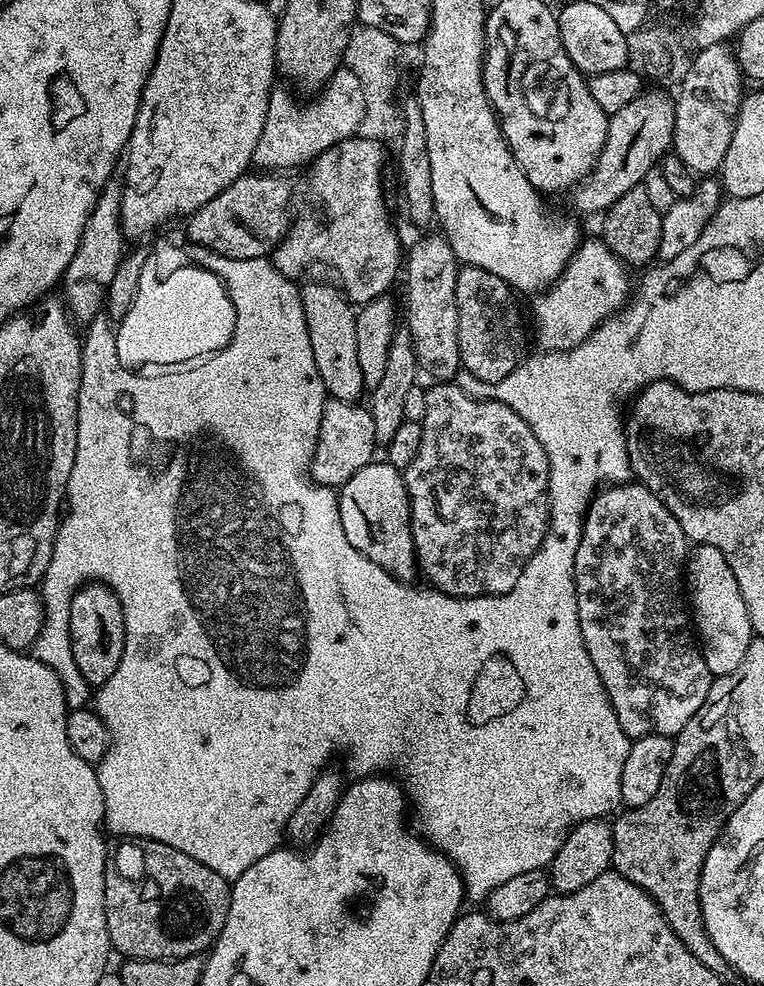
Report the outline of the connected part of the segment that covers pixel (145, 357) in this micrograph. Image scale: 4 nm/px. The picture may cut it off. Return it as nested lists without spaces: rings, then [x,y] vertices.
[[[166,243],[148,252],[139,279],[138,294],[130,310],[119,321],[116,353],[123,368],[137,371],[142,366],[172,368],[215,355],[232,340],[236,311],[224,284],[207,268],[178,266],[170,271]]]

